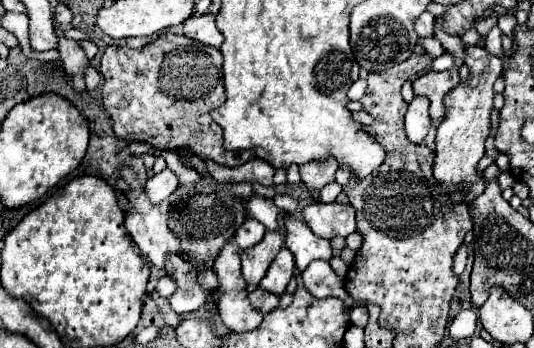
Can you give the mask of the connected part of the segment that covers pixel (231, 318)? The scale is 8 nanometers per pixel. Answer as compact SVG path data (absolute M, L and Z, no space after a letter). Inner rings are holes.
M228 240L222 246L214 270L220 280L218 312L224 326L232 332L248 332L260 326L262 314L254 310L246 298L246 282L240 272L240 250L234 240Z

